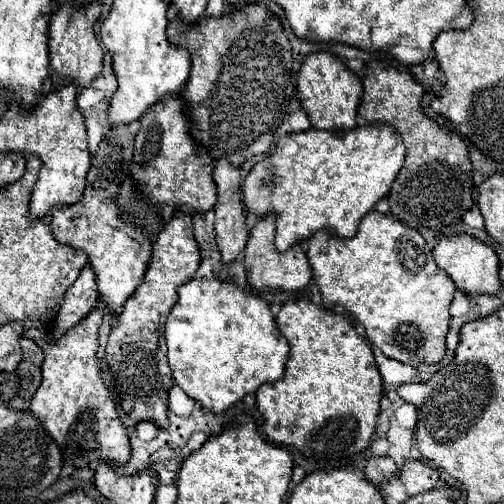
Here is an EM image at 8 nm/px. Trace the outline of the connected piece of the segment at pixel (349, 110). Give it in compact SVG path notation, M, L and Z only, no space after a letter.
M328 52L310 54L298 72L296 88L300 104L312 122L312 128L330 132L356 128L356 110L362 96L362 82L336 56Z

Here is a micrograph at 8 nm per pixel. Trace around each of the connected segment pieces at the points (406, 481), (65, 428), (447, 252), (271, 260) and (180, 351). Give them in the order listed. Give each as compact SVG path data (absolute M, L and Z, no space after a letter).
M406 460L404 468L400 470L400 482L404 484L408 496L416 496L444 484L438 472L422 460Z
M92 310L82 322L68 330L58 342L38 340L44 350L42 384L32 396L30 414L40 420L46 432L54 438L62 452L64 466L84 468L90 462L106 462L112 468L122 468L130 460L128 434L120 422L116 402L110 398L98 370L98 326L102 310Z
M450 234L450 236L442 236L434 250L434 260L436 264L454 280L456 288L462 294L490 294L496 296L500 292L500 276L498 276L498 256L494 254L492 248L488 248L486 244L482 244L480 240L468 236L468 234Z
M264 216L264 218L258 220L258 224L250 232L250 238L248 238L248 244L246 244L246 250L244 250L244 266L246 266L246 272L248 272L248 286L254 292L262 292L262 290L300 292L308 286L308 282L312 278L308 258L302 252L300 244L292 246L284 254L278 254L276 246L274 246L274 228L276 228L274 218Z
M190 280L178 288L178 302L166 320L168 364L176 384L202 408L224 414L262 384L278 382L288 360L286 338L276 328L270 306L230 282Z

